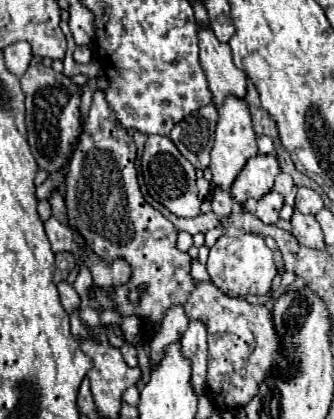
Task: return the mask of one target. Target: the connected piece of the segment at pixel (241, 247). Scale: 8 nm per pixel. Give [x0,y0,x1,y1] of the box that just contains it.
[208,233,276,297]

